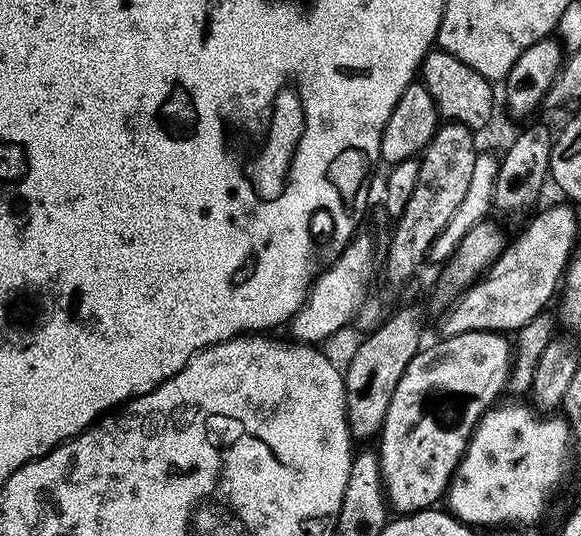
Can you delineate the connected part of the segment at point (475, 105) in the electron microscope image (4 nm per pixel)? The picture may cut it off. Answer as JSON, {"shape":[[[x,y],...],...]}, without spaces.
{"shape":[[[439,47],[433,48],[424,56],[418,77],[424,82],[426,91],[430,91],[436,110],[445,122],[456,121],[467,129],[475,130],[486,126],[497,108],[497,94],[496,97],[492,94],[493,82],[487,81],[485,77],[478,75],[478,71],[474,71],[474,67],[466,67],[466,63]]]}

